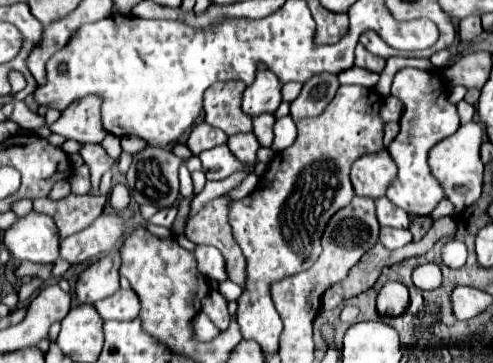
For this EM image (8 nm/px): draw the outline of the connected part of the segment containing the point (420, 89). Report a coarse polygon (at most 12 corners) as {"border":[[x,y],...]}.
{"border":[[397,71],[399,169],[387,197],[429,215],[445,191],[427,153],[459,129],[449,87],[435,71]]}

